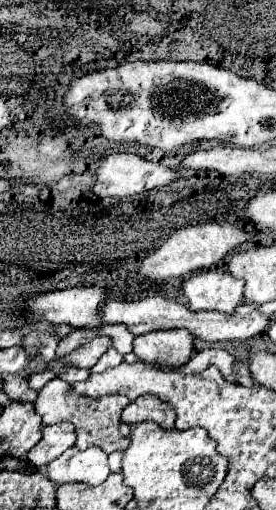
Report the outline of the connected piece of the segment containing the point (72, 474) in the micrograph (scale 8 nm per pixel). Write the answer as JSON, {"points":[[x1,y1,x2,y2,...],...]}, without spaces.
{"points":[[71,447,47,465,47,475,57,485,63,483,99,485,109,475,107,453,99,447,89,447,85,451]]}

